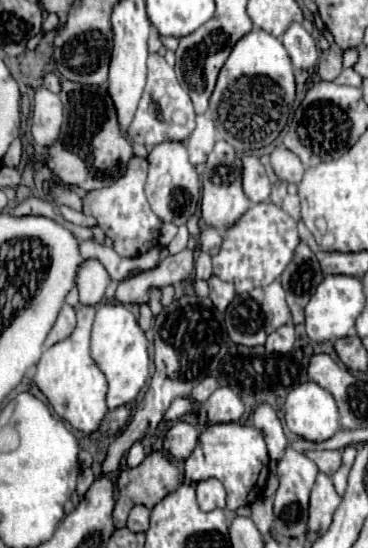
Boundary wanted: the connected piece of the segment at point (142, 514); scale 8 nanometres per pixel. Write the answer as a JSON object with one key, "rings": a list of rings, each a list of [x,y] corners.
{"rings":[[[133,506],[133,510],[129,512],[127,528],[131,532],[145,532],[149,528],[149,510],[145,506]]]}

